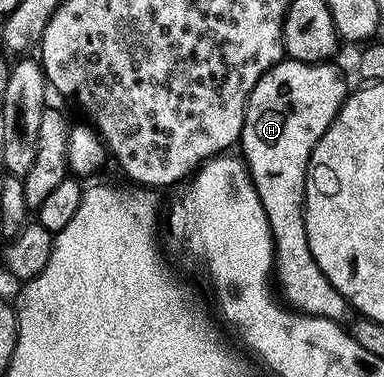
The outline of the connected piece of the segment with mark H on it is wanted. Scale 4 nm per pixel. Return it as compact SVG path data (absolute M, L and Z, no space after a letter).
M284 59L265 71L265 75L257 79L257 87L253 87L247 100L243 134L238 140L238 144L243 145L241 157L250 172L251 186L255 188L271 224L271 239L275 246L273 265L277 270L278 284L279 281L283 284L280 289L278 286L278 296L296 314L304 317L331 318L347 304L311 258L303 218L311 156L321 135L325 135L349 96L349 88L333 66L331 63L310 65L304 61Z

